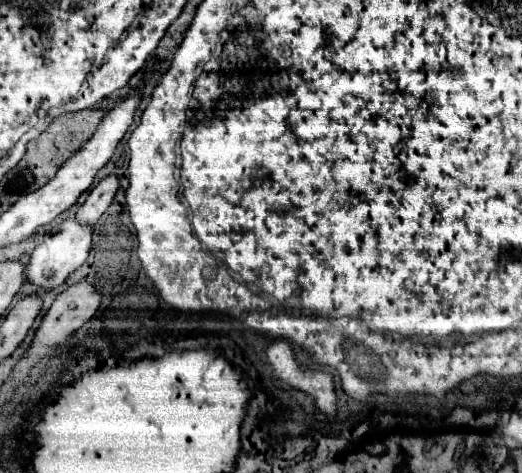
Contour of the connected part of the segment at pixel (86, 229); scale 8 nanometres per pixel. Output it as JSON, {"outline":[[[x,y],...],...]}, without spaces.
{"outline":[[[75,216],[65,218],[57,226],[57,230],[53,234],[45,236],[43,242],[33,250],[31,262],[29,262],[27,272],[25,272],[27,280],[37,284],[37,286],[43,286],[43,288],[61,286],[67,280],[67,276],[87,260],[89,250],[91,250],[91,236],[93,236],[93,226],[81,224]]]}

